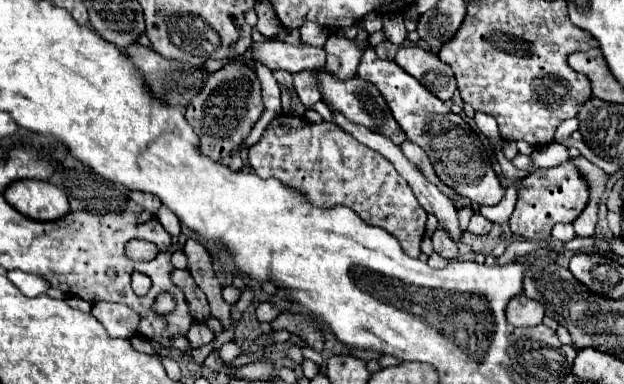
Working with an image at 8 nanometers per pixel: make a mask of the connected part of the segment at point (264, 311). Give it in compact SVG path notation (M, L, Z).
M262 302L262 304L258 304L258 308L256 308L256 318L260 320L260 322L270 322L272 318L276 318L280 312L272 306L272 304L268 304L268 302Z

